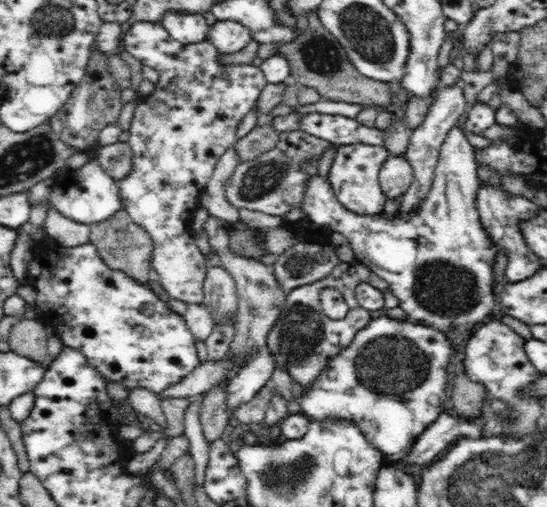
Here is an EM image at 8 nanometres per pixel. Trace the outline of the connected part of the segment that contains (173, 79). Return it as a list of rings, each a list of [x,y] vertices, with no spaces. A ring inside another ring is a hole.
[[[136,21],[131,24],[130,29],[124,33],[121,49],[125,49],[141,64],[150,66],[154,70],[158,70],[160,74],[160,82],[158,86],[155,86],[153,92],[144,97],[140,97],[135,106],[133,112],[133,119],[131,121],[130,128],[128,129],[129,138],[127,143],[132,149],[132,164],[131,171],[118,181],[119,193],[122,199],[123,209],[130,215],[130,218],[140,226],[146,229],[146,232],[151,236],[153,242],[152,249],[152,267],[160,275],[160,283],[170,295],[171,299],[180,300],[186,304],[201,304],[203,303],[204,290],[203,285],[205,282],[205,276],[207,272],[206,257],[200,252],[200,249],[196,246],[194,236],[191,230],[191,223],[194,218],[194,213],[201,207],[199,204],[199,196],[206,188],[208,180],[212,176],[216,163],[219,161],[220,156],[228,150],[228,147],[234,146],[237,142],[237,128],[240,121],[250,112],[250,108],[257,102],[260,93],[267,85],[266,77],[260,67],[256,67],[251,64],[246,65],[220,65],[218,50],[208,37],[205,40],[197,41],[196,44],[182,44],[178,40],[174,40],[169,32],[160,23],[154,22],[140,22]]]

